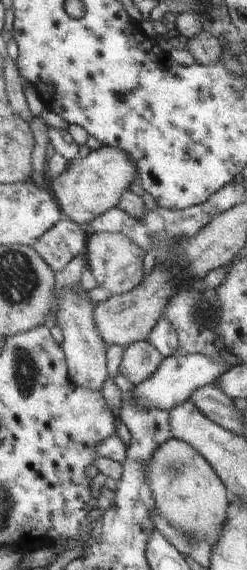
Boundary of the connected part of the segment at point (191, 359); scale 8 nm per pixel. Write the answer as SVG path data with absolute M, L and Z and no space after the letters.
M187 353L185 356L173 355L165 357L165 360L159 364L159 370L151 380L145 380L143 384L133 386L133 398L137 404L145 404L145 408L161 408L163 410L173 410L179 404L185 404L192 400L193 392L199 388L213 384L221 375L231 368L227 358L221 356L203 356L203 354Z

